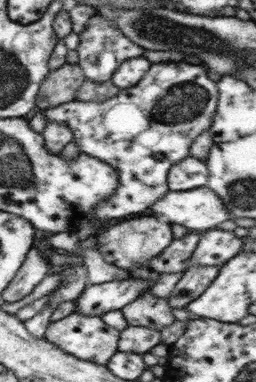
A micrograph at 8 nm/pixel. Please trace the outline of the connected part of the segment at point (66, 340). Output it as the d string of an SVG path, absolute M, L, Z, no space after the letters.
M71 313L56 322L48 323L44 338L56 345L62 351L102 366L108 363L108 360L114 355L118 349L118 340L120 332L113 327L107 326L101 316L86 316Z

